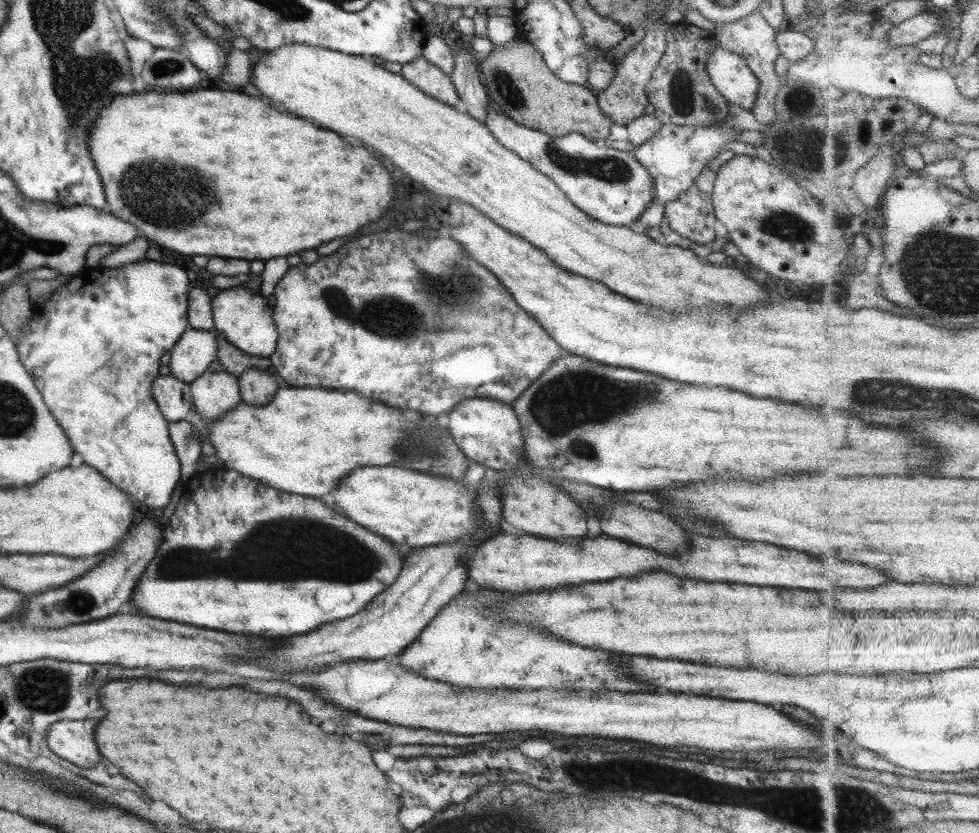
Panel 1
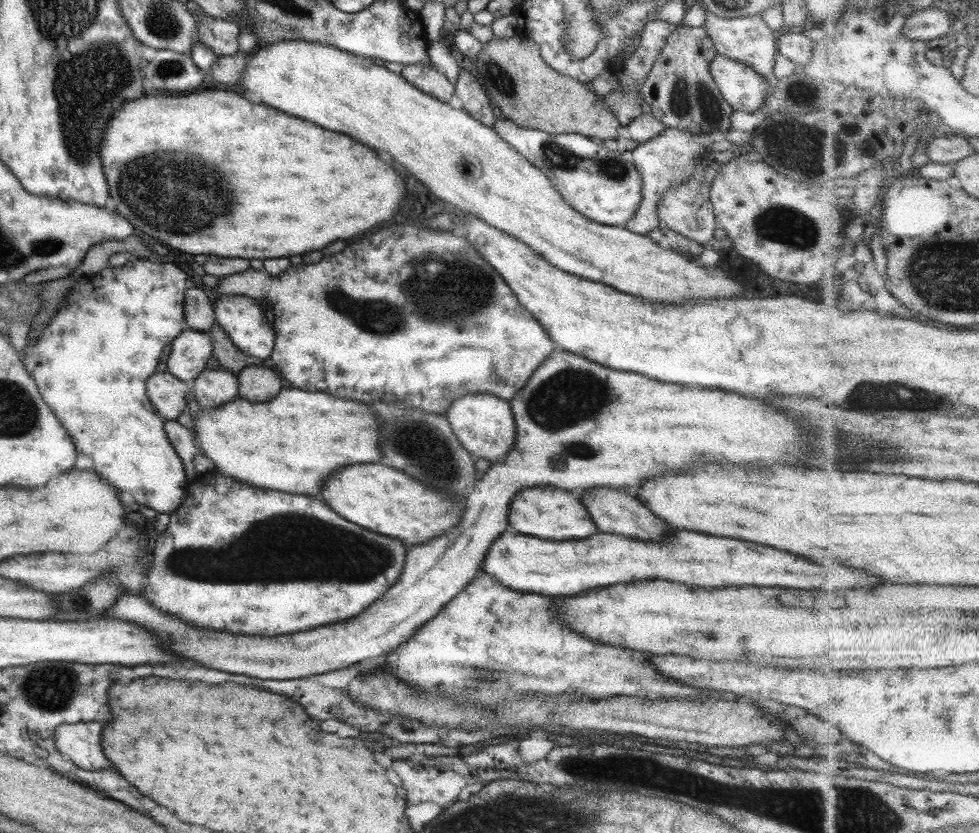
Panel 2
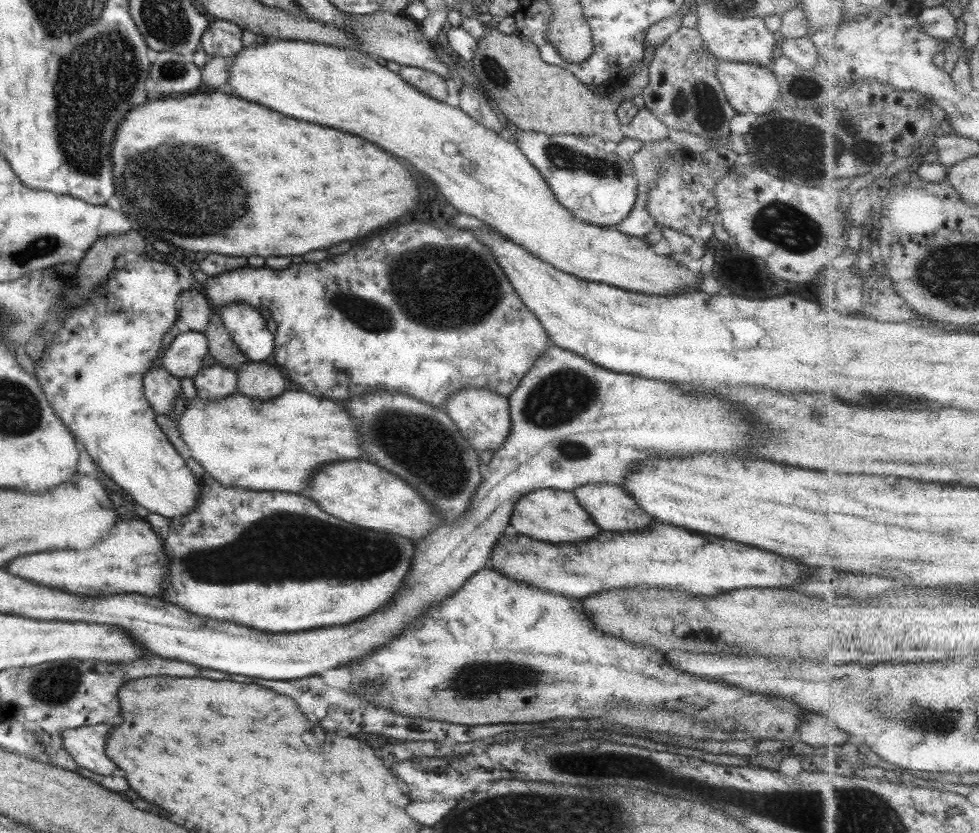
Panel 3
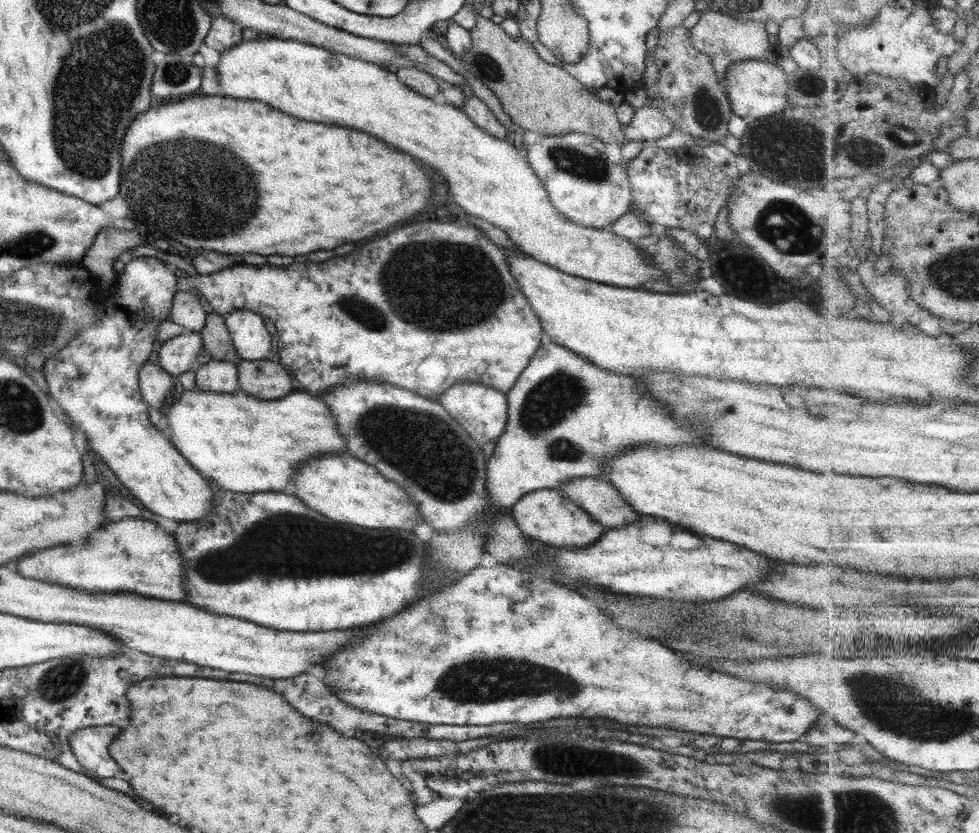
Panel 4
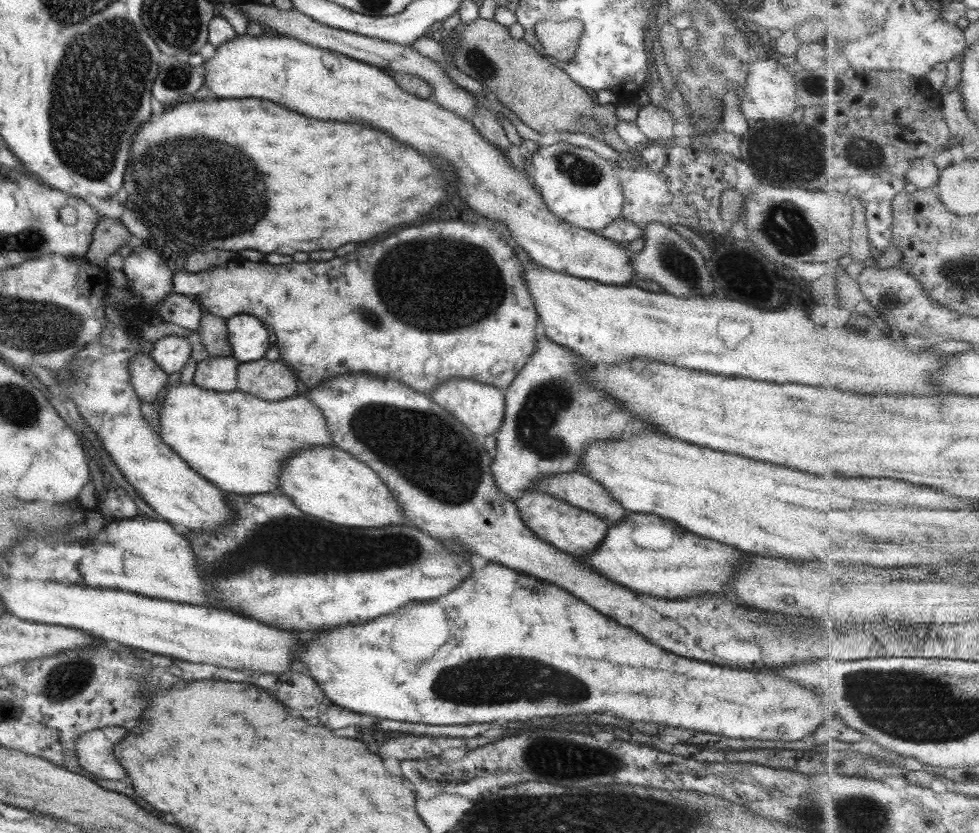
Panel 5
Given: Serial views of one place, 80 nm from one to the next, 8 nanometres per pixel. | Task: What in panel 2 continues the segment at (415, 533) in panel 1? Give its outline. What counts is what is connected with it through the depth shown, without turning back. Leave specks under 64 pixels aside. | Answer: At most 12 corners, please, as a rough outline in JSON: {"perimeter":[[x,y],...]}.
{"perimeter":[[381,464],[341,468],[319,498],[347,522],[423,544],[463,500]]}

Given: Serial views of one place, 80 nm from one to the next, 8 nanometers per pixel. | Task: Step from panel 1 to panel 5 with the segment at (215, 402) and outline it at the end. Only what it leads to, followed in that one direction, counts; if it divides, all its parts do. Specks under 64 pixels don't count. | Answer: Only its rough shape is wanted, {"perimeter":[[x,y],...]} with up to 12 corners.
{"perimeter":[[208,356],[192,383],[203,390],[236,389],[238,362]]}

